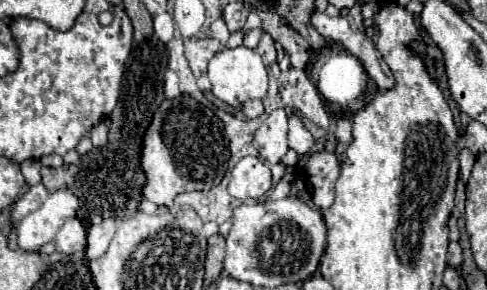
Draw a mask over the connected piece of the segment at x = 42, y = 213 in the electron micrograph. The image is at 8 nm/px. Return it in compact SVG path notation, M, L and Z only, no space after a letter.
M61 188L61 190L53 192L53 194L49 194L49 198L43 202L43 206L37 208L35 212L27 214L27 216L21 220L21 224L17 226L17 236L19 236L19 238L17 238L17 244L19 244L19 248L21 248L21 250L27 250L27 252L39 250L43 244L47 244L47 242L51 242L51 240L55 238L57 230L59 230L69 218L75 218L75 216L77 216L77 210L79 210L79 208L81 208L81 200L73 194L71 188Z

